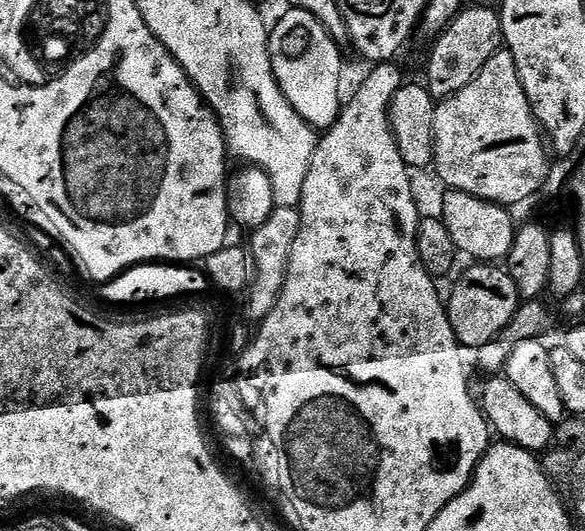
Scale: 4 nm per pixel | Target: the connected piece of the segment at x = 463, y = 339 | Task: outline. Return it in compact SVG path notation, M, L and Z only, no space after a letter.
M479 262L471 268L455 284L451 297L446 297L449 322L453 326L453 334L459 339L464 349L477 350L485 346L485 342L493 342L509 322L513 322L513 314L517 314L520 306L517 282L513 282L506 267L496 266L491 262Z

